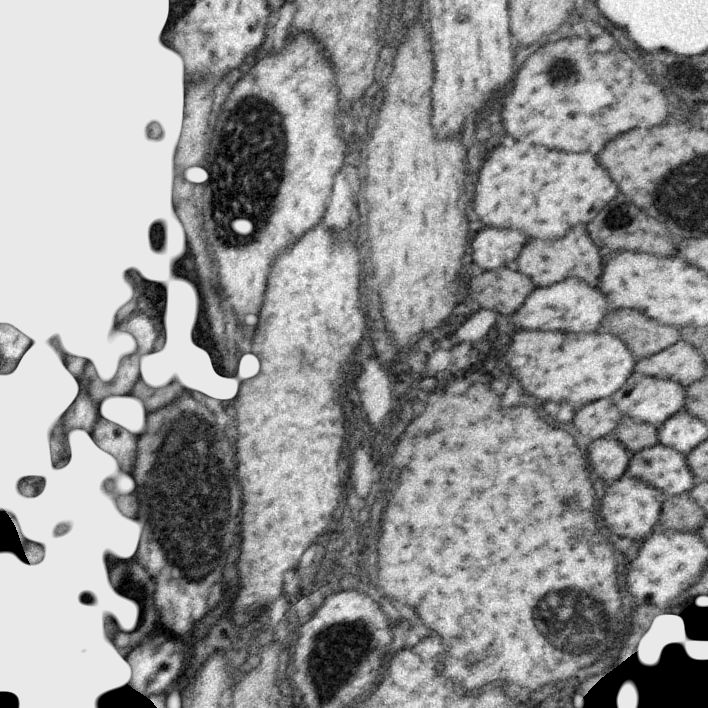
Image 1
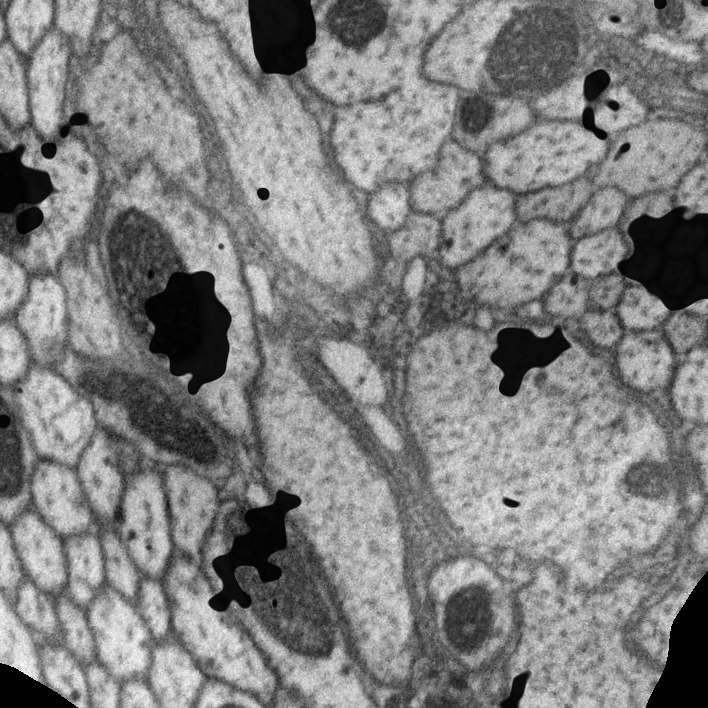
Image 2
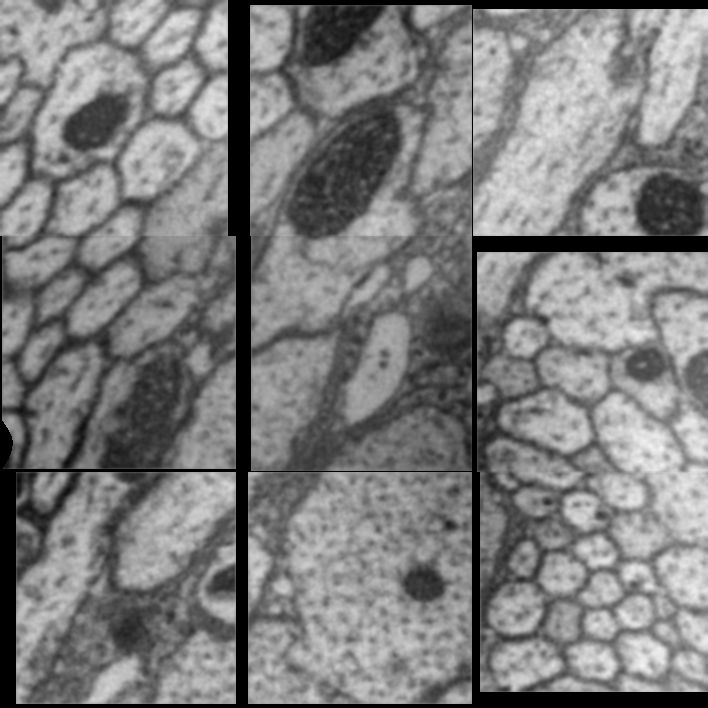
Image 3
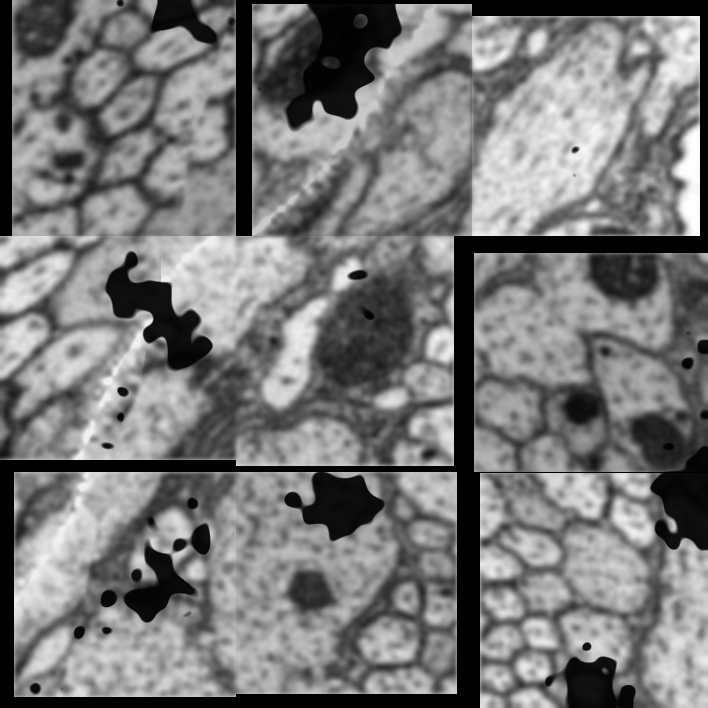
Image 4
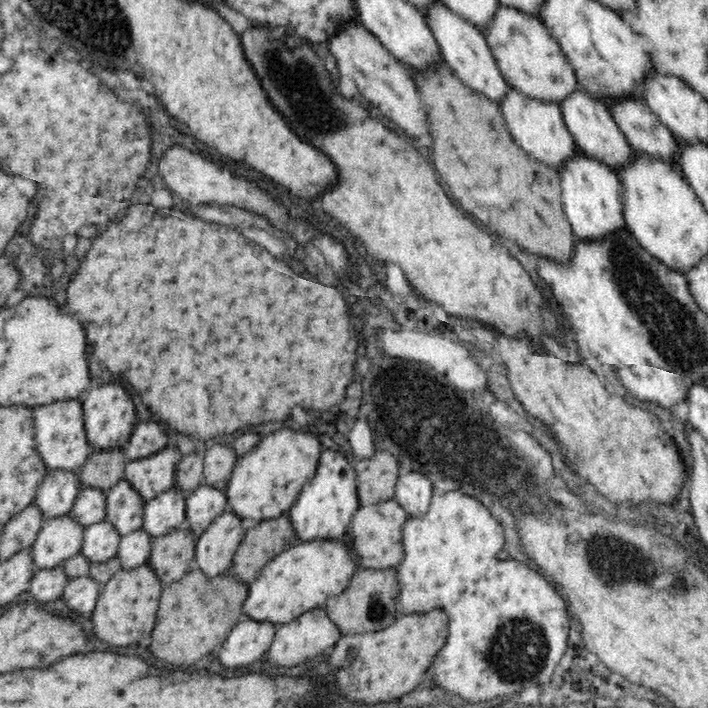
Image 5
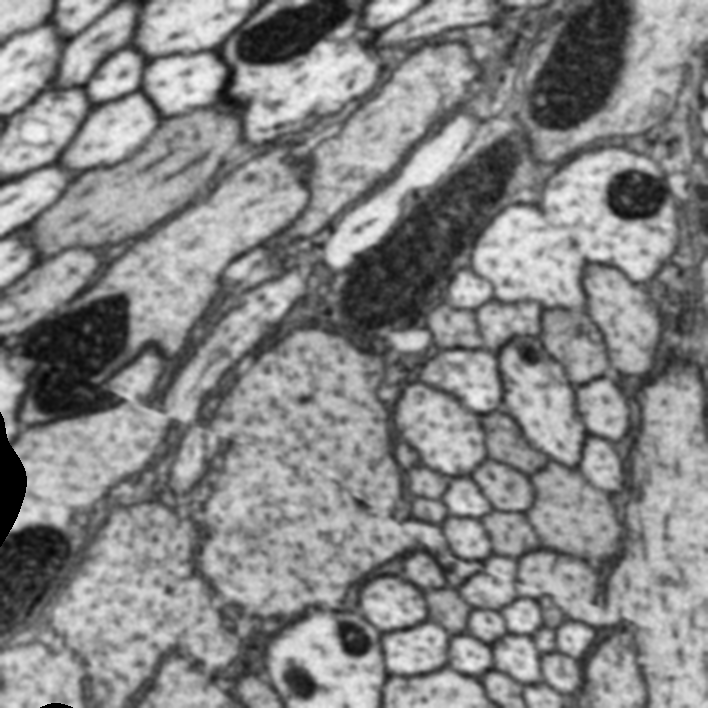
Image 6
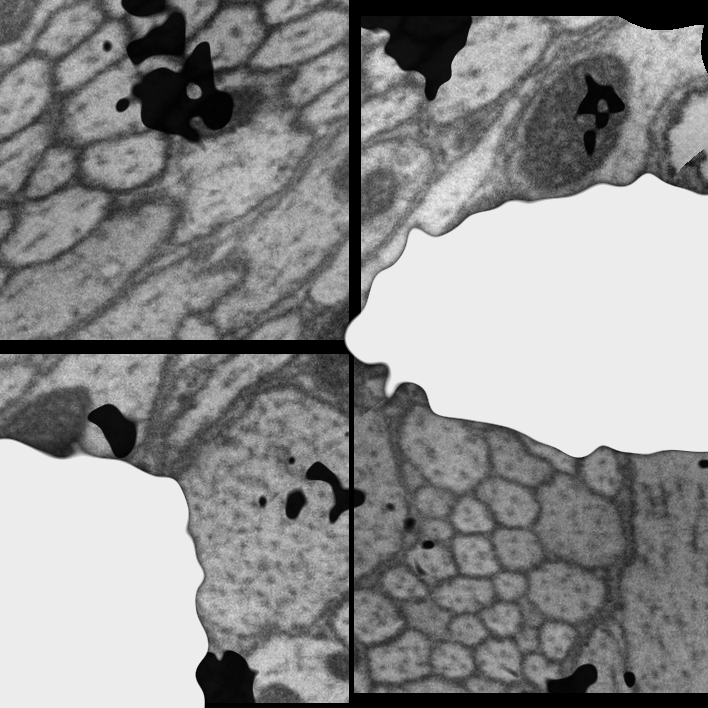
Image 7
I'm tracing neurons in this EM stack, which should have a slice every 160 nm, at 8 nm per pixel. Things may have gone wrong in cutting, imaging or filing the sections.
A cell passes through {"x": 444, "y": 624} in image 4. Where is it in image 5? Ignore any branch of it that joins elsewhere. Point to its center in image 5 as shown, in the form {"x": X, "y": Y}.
{"x": 153, "y": 475}

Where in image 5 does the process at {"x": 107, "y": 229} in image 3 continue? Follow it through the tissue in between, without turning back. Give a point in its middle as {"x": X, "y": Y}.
{"x": 466, "y": 51}

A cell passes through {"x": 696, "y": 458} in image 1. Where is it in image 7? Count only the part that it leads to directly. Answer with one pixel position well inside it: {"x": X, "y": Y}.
{"x": 464, "y": 596}

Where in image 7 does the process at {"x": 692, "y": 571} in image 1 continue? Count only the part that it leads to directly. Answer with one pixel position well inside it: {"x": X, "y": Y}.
{"x": 407, "y": 658}

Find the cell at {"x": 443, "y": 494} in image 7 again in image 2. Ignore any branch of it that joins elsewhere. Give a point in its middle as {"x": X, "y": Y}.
{"x": 569, "y": 298}

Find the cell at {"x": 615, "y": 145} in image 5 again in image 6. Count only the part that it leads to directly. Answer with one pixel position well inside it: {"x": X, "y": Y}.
{"x": 122, "y": 74}

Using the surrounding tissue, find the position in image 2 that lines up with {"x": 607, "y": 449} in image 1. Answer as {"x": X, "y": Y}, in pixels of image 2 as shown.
{"x": 595, "y": 311}

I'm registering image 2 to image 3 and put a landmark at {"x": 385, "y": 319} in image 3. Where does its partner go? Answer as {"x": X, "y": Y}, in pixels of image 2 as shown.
{"x": 310, "y": 338}

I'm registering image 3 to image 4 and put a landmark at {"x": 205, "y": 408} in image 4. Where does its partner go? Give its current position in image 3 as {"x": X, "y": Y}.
{"x": 283, "y": 418}

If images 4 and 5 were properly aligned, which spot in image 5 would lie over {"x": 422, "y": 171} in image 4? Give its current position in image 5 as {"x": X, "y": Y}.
{"x": 597, "y": 446}

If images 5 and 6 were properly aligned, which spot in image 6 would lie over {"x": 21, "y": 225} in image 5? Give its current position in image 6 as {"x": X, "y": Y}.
{"x": 209, "y": 677}

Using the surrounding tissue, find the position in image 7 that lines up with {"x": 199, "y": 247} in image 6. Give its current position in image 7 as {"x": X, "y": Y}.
{"x": 170, "y": 308}

